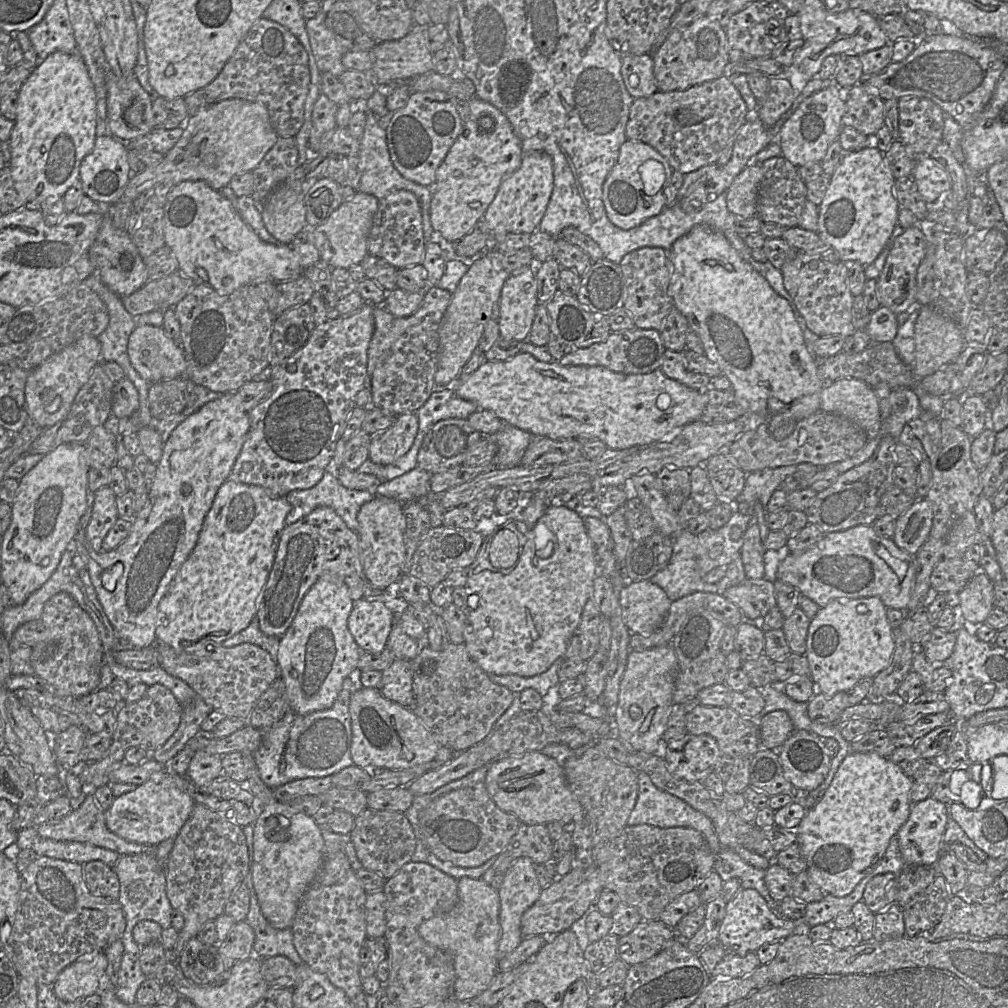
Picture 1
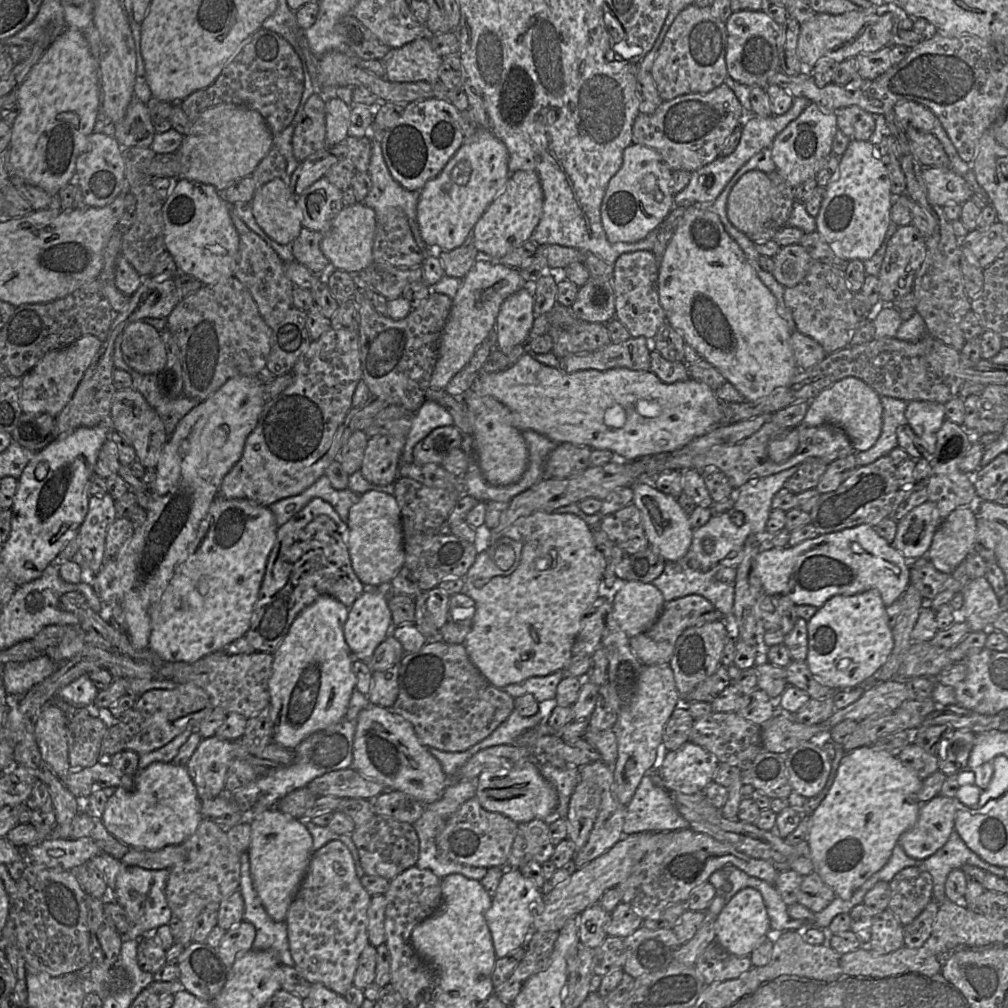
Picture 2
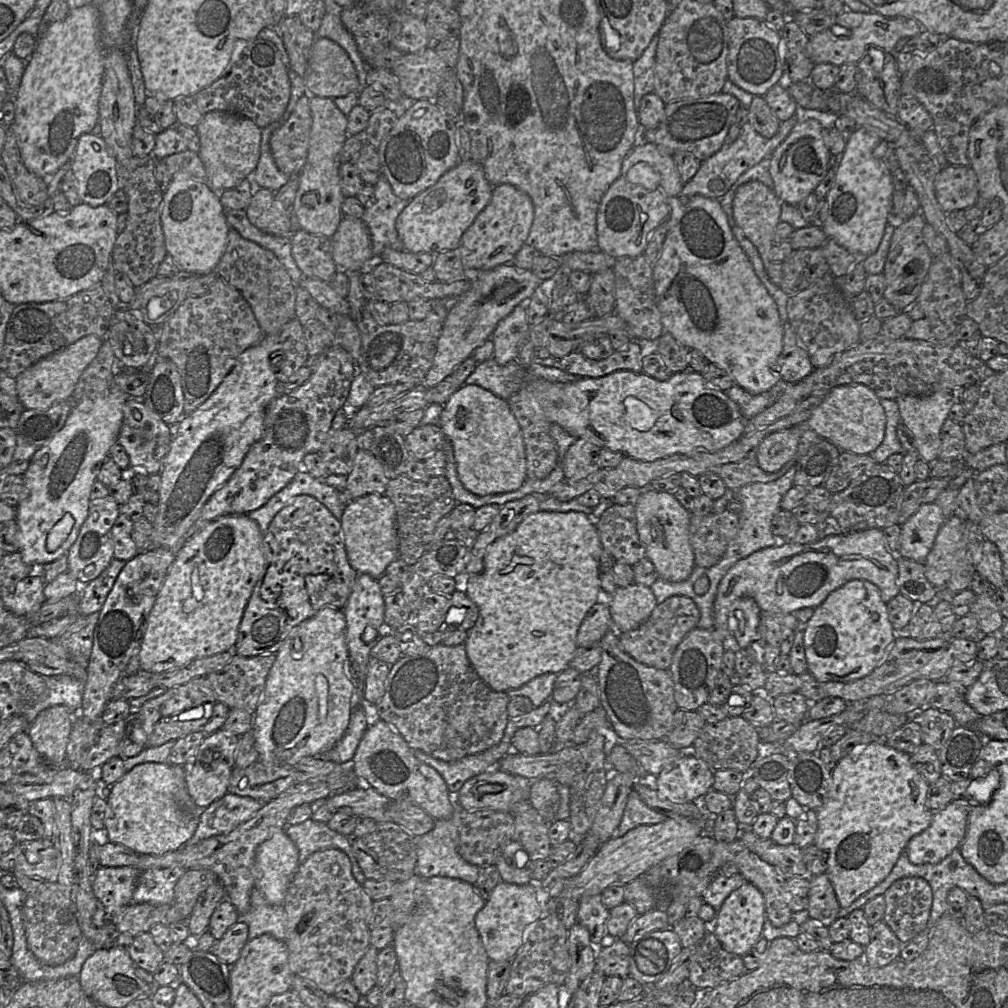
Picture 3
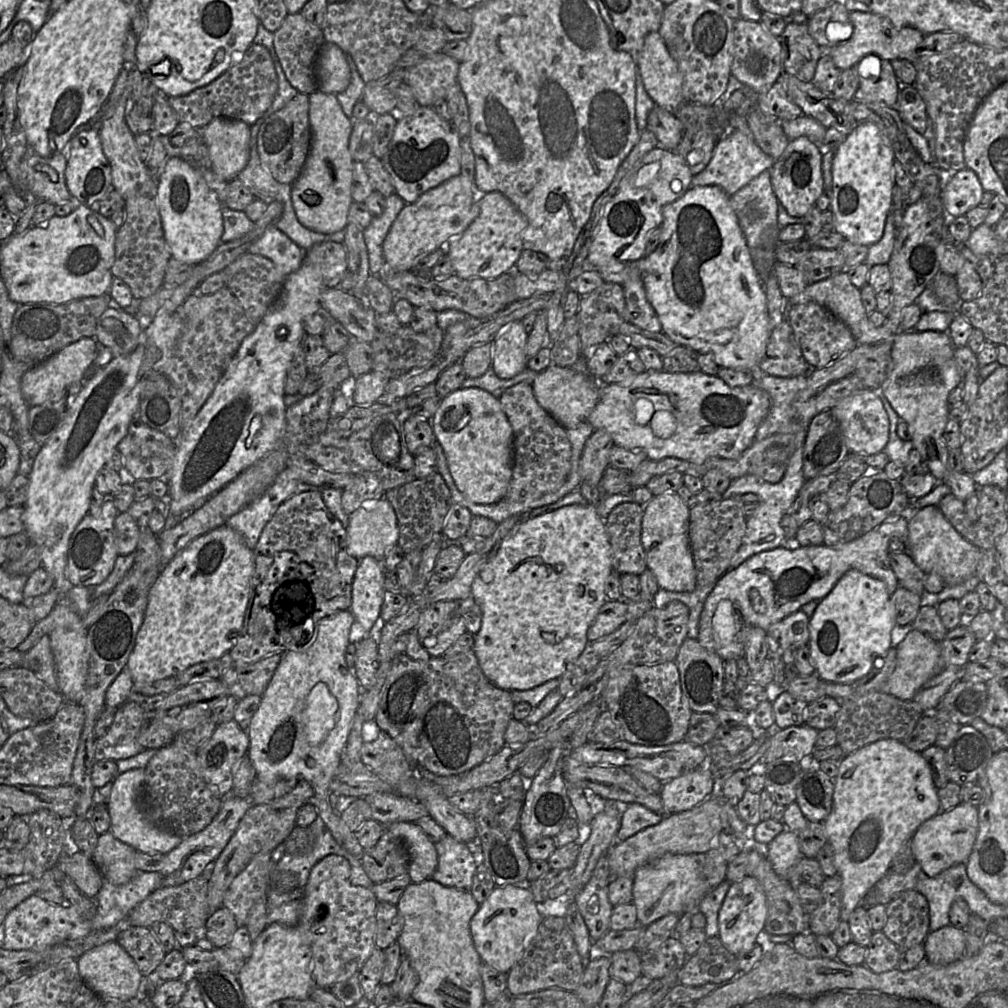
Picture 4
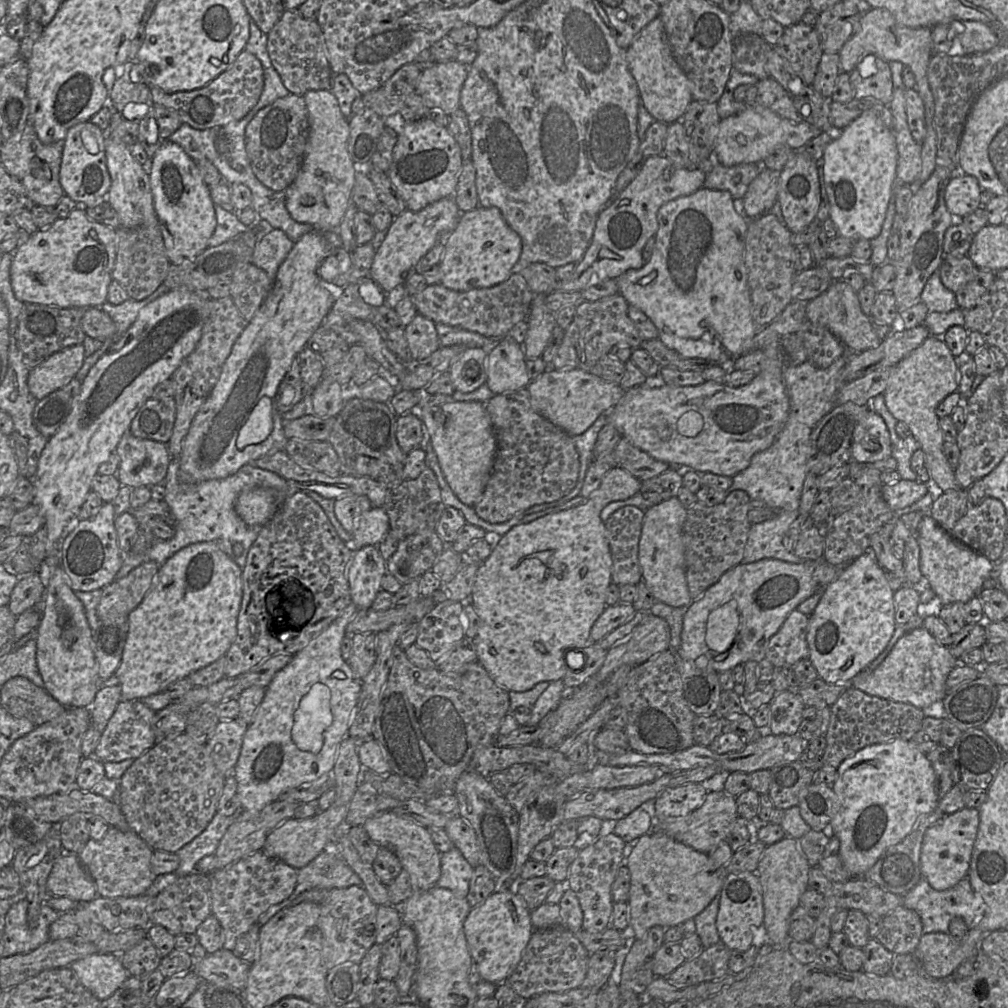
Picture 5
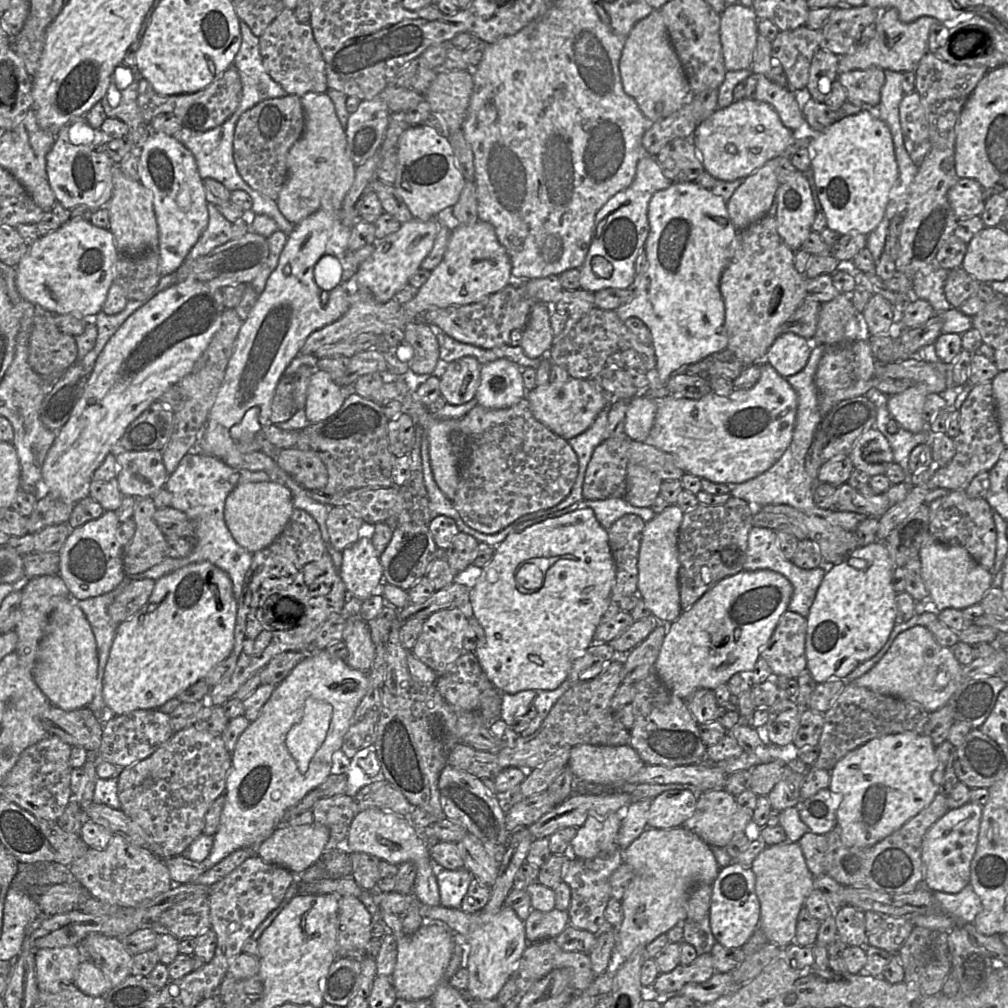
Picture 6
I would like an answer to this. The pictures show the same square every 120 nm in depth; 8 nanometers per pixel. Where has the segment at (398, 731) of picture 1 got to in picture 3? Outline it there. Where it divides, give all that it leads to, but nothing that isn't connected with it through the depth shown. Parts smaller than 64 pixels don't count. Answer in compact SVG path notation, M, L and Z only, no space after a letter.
M381 719L367 727L353 757L353 769L362 782L382 795L392 800L408 799L435 820L449 819L454 813L453 794L441 774L419 761L402 735Z

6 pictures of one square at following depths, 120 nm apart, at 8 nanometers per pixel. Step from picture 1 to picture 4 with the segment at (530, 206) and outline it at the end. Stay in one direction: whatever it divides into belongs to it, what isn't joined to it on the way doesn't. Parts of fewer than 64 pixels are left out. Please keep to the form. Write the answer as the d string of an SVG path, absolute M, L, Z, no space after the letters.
M501 192L479 194L479 215L466 230L445 247L454 274L462 279L495 279L513 270L522 252L523 234L528 226L526 217Z

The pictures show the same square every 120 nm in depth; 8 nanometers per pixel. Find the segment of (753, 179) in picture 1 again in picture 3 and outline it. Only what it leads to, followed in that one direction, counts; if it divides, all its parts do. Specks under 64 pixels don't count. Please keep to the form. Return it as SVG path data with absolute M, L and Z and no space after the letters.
M749 181L739 186L732 202L733 218L744 235L756 247L765 271L771 262L769 253L773 244L773 236L777 224L780 222L782 201L776 196L774 190L769 189L759 181Z

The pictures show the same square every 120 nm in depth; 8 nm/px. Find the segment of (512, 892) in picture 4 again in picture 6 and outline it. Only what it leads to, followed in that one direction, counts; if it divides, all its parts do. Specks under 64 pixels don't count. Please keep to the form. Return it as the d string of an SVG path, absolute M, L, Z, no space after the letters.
M419 903L423 920L439 920L455 934L463 936L469 944L467 970L468 991L472 1000L493 1000L505 982L510 978L528 942L525 936L525 923L515 911L503 906L497 913L489 914L483 909L465 913L457 908L446 908L440 904L429 906Z

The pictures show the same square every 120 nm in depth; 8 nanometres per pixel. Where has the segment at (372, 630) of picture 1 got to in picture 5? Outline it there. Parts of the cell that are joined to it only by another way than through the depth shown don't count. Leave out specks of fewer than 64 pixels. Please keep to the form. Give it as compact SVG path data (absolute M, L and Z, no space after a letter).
M369 545L353 552L348 582L351 600L358 610L371 609L382 589L382 577L386 571L386 561L377 546Z

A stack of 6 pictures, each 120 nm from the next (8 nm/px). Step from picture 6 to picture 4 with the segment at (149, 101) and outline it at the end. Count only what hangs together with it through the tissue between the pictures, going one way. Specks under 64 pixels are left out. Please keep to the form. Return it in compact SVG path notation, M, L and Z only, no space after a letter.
M252 43L235 63L208 85L187 95L168 97L179 123L188 123L202 129L214 118L226 118L253 125L271 106L278 90L278 78L274 62L267 48Z

